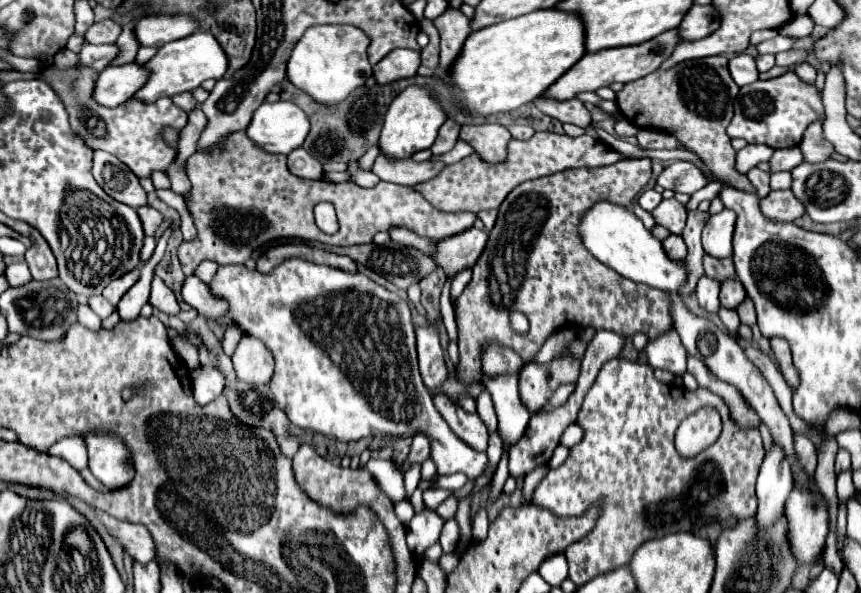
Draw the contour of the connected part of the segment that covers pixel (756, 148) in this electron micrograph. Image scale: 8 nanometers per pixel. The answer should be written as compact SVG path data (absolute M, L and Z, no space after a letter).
M748 144L736 154L736 169L742 174L747 174L758 163L768 162L773 153L774 149L767 145Z

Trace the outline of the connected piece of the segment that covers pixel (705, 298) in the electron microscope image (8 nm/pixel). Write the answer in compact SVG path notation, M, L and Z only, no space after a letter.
M702 275L696 287L696 297L700 301L700 307L704 307L708 313L718 313L720 309L718 293L720 293L720 283L716 283L716 279L708 279L706 275Z

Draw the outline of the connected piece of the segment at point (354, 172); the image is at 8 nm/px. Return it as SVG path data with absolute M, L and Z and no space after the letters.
M348 161L348 169L350 173L350 181L358 187L374 187L380 179L372 173L372 171L364 171L358 167L358 161Z

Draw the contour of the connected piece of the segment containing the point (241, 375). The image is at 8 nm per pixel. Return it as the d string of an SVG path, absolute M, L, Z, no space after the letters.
M244 335L236 353L232 355L232 363L236 375L244 383L252 385L268 385L274 375L274 359L272 351L260 343L260 339Z

